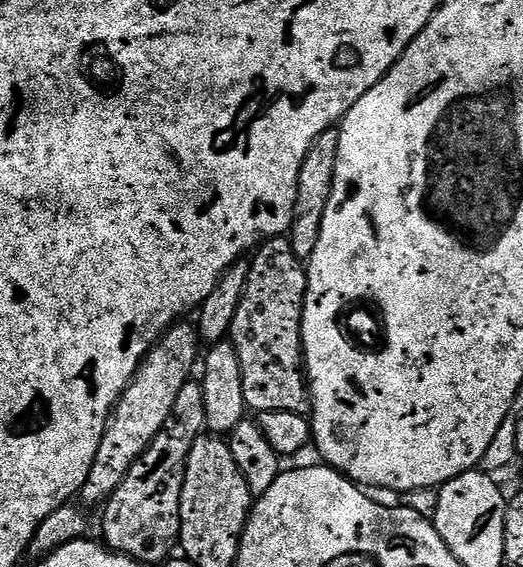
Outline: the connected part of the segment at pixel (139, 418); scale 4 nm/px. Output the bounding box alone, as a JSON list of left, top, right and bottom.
[79,324,199,507]

